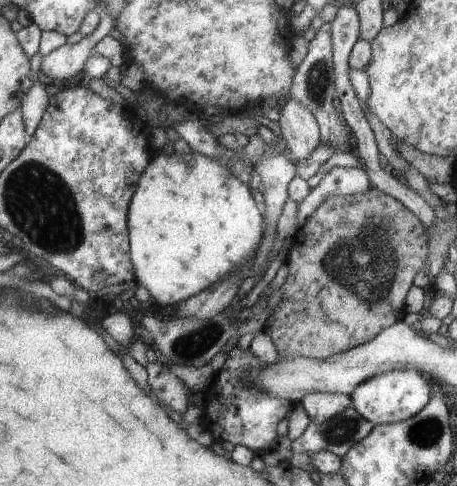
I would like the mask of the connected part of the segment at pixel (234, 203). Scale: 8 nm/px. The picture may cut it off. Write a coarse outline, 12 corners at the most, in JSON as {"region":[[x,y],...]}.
{"region":[[159,153],[129,203],[133,281],[176,306],[254,258],[228,165]]}

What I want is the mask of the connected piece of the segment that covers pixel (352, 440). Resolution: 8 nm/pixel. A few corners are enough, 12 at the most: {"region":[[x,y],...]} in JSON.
{"region":[[352,408],[313,420],[291,440],[293,453],[337,457],[372,426]]}

